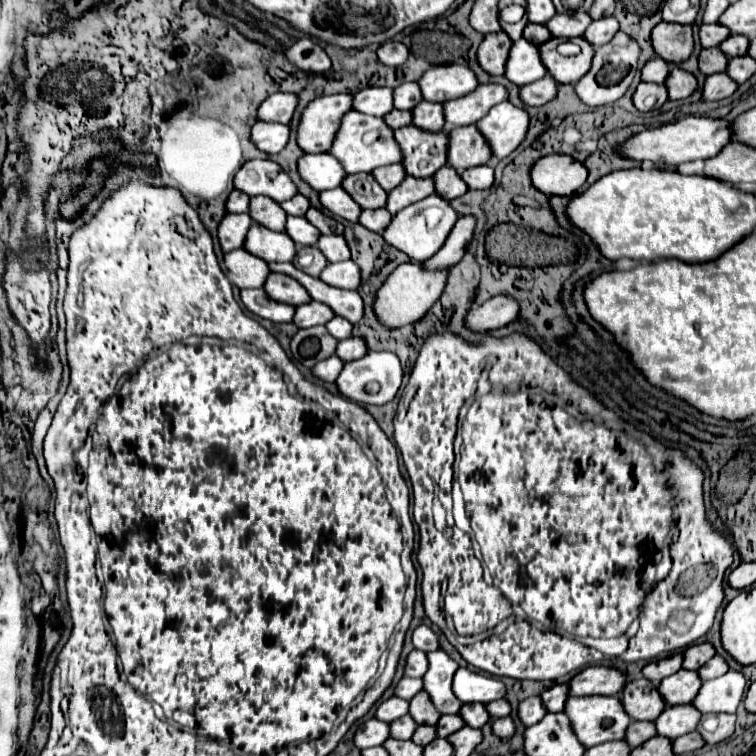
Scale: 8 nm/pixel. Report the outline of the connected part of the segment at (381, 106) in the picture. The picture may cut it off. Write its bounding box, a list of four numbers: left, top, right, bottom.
[354,86,392,116]

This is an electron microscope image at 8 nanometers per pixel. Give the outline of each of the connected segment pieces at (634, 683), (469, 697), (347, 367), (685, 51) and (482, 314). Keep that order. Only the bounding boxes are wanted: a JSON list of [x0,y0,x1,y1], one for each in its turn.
[[620,678,664,722],[454,668,506,704],[336,352,402,404],[650,22,694,64],[466,296,518,332]]

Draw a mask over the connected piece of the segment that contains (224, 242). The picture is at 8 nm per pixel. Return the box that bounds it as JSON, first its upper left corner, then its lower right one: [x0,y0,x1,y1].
[218,214,252,252]

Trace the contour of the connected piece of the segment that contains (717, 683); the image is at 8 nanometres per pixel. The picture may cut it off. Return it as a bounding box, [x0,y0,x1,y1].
[690,670,746,712]

